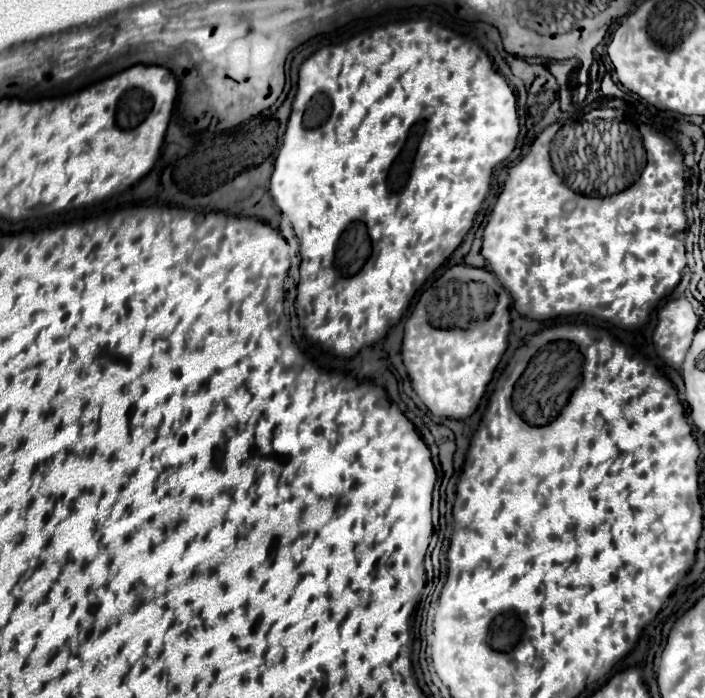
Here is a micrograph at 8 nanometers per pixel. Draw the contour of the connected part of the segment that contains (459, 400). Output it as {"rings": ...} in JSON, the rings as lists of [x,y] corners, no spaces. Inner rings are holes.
{"rings":[[[466,264],[452,266],[452,274],[448,274],[448,282],[484,282],[488,288],[498,288],[500,304],[496,306],[494,314],[479,322],[471,322],[466,329],[456,326],[434,327],[428,320],[426,305],[431,299],[434,288],[424,290],[421,297],[408,315],[404,325],[404,337],[402,340],[402,360],[410,374],[412,388],[416,390],[422,404],[432,412],[434,416],[444,418],[466,418],[476,408],[480,398],[484,396],[484,390],[488,382],[492,380],[492,374],[506,350],[506,338],[510,332],[510,296],[504,294],[504,288],[500,282],[496,282],[496,276],[484,268],[470,268]]]}

